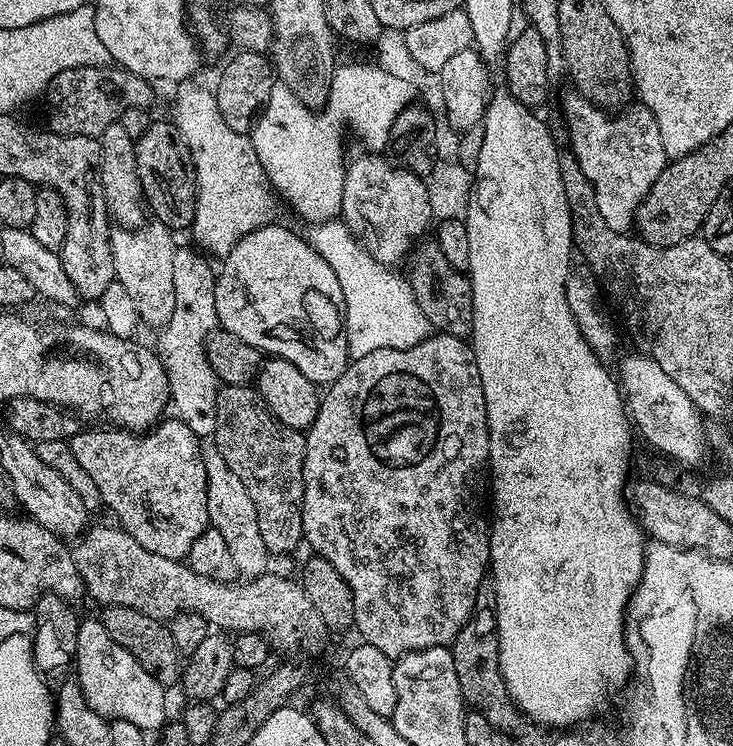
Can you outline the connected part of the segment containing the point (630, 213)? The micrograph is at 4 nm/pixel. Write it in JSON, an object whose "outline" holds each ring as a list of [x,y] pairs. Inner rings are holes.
{"outline":[[[575,90],[569,93],[568,128],[572,131],[571,155],[576,157],[582,174],[586,174],[594,190],[594,203],[606,226],[610,226],[610,230],[628,232],[633,227],[634,213],[640,201],[670,163],[670,158],[662,146],[662,134],[658,134],[658,122],[652,111],[639,102],[613,114],[591,104]]]}

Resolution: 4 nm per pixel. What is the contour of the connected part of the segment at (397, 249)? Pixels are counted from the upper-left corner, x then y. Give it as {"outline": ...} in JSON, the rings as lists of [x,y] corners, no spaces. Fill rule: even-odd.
{"outline":[[[380,156],[349,159],[344,169],[340,216],[344,225],[369,256],[379,264],[396,266],[411,253],[420,236],[433,223],[434,207],[427,193],[428,185],[421,177]]]}

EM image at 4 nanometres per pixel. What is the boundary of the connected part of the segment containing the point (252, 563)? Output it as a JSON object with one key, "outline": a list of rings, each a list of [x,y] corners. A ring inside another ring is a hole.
{"outline":[[[215,446],[203,449],[204,469],[206,470],[206,510],[208,523],[222,534],[226,546],[230,546],[230,554],[234,557],[234,566],[241,577],[251,578],[269,571],[270,553],[266,550],[266,542],[262,542],[262,530],[258,530],[258,510],[254,510],[254,502],[250,494],[246,494],[246,486],[238,479],[238,474],[226,466],[222,454],[218,454]]]}

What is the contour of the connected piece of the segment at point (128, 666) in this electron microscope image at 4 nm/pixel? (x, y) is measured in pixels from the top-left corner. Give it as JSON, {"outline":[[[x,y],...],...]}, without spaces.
{"outline":[[[81,619],[78,626],[78,646],[74,661],[74,679],[79,684],[90,710],[94,710],[105,720],[125,720],[134,722],[134,726],[142,729],[159,729],[162,724],[160,715],[164,712],[165,685],[157,682],[106,630],[103,619]]]}

